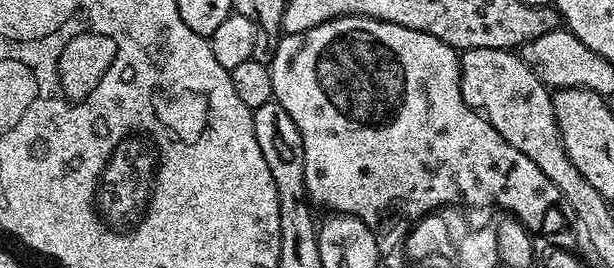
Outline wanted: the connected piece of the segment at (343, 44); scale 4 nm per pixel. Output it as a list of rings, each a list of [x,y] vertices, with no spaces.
[[[336,16],[336,18],[335,18],[335,19],[333,19],[333,20],[328,20],[328,21],[327,21],[327,22],[323,22],[323,23],[322,23],[322,24],[320,24],[320,25],[319,25],[319,26],[315,26],[315,27],[314,27],[314,28],[312,28],[312,29],[311,29],[311,30],[303,30],[303,31],[302,31],[302,32],[291,32],[291,33],[288,33],[288,34],[285,34],[285,35],[282,35],[282,36],[281,36],[281,37],[280,37],[280,39],[278,39],[278,40],[277,40],[277,41],[276,41],[276,44],[275,44],[275,47],[277,47],[277,49],[275,49],[275,50],[274,50],[274,52],[273,52],[273,60],[272,60],[272,59],[271,59],[271,63],[270,63],[270,64],[269,64],[269,73],[270,73],[270,74],[271,74],[271,82],[272,82],[272,83],[273,83],[273,100],[274,100],[274,101],[275,101],[275,103],[277,103],[277,104],[278,104],[278,105],[279,105],[279,106],[283,106],[283,110],[287,110],[287,114],[291,114],[291,122],[295,122],[295,126],[299,126],[299,134],[300,134],[300,135],[301,135],[301,137],[302,137],[302,138],[303,138],[303,174],[304,174],[304,175],[305,175],[305,194],[306,194],[306,197],[308,197],[308,199],[309,199],[309,200],[310,200],[310,201],[312,201],[312,203],[313,203],[313,204],[314,204],[314,205],[317,205],[317,204],[322,204],[322,206],[323,206],[323,207],[325,207],[325,208],[329,208],[329,209],[325,209],[325,210],[328,210],[328,211],[329,211],[329,212],[330,212],[330,213],[333,213],[333,214],[344,214],[344,215],[347,215],[347,216],[354,216],[354,217],[355,217],[355,218],[359,218],[359,219],[360,219],[360,220],[361,220],[361,221],[362,221],[362,222],[364,222],[364,223],[365,223],[365,224],[366,224],[366,225],[367,225],[367,227],[368,227],[368,228],[371,228],[371,229],[374,229],[374,230],[377,230],[377,229],[380,229],[380,228],[381,228],[381,227],[382,227],[382,226],[385,226],[385,227],[386,227],[386,228],[388,228],[388,229],[392,229],[392,228],[393,228],[393,227],[395,227],[395,226],[396,226],[396,224],[398,224],[398,225],[399,225],[399,226],[405,226],[405,227],[407,227],[407,228],[409,228],[409,227],[410,227],[410,224],[411,224],[411,222],[412,222],[412,221],[415,221],[415,220],[419,220],[419,219],[421,219],[421,218],[422,218],[422,217],[424,217],[424,216],[426,216],[426,214],[427,214],[427,213],[428,213],[428,212],[429,212],[429,211],[438,211],[438,210],[445,210],[445,209],[448,209],[448,208],[449,208],[449,207],[450,207],[450,206],[457,206],[457,205],[453,205],[453,204],[457,204],[457,203],[461,203],[461,204],[474,204],[474,206],[475,206],[475,207],[477,207],[477,208],[489,208],[489,207],[491,207],[491,206],[492,206],[492,204],[494,204],[494,206],[495,206],[495,207],[497,207],[497,208],[506,208],[506,210],[507,210],[507,211],[505,211],[505,212],[506,212],[506,213],[509,213],[509,214],[512,214],[512,215],[513,215],[513,216],[514,216],[514,217],[516,217],[516,219],[517,219],[517,220],[519,220],[519,221],[520,221],[520,222],[521,222],[521,223],[523,223],[523,224],[525,224],[525,225],[526,225],[526,227],[528,227],[528,228],[529,228],[529,230],[530,230],[530,233],[533,233],[533,234],[536,234],[536,232],[538,232],[538,234],[539,234],[539,235],[541,235],[541,236],[542,236],[542,238],[543,238],[543,239],[545,239],[545,240],[550,240],[550,242],[551,242],[551,244],[550,244],[550,245],[552,245],[552,247],[553,247],[553,248],[554,248],[554,249],[568,249],[568,250],[573,250],[573,249],[576,249],[576,247],[575,247],[575,246],[576,246],[576,244],[577,244],[577,236],[578,236],[578,240],[579,240],[579,225],[578,225],[578,223],[577,223],[577,216],[576,216],[576,215],[575,215],[575,213],[574,213],[574,212],[573,212],[573,211],[572,211],[572,210],[571,210],[571,202],[567,202],[567,198],[563,198],[563,194],[559,194],[559,186],[555,186],[555,182],[551,182],[551,178],[547,178],[547,174],[543,174],[543,170],[539,170],[539,166],[535,166],[535,162],[531,162],[531,158],[527,158],[527,154],[519,154],[519,150],[515,150],[515,146],[511,146],[511,145],[510,145],[510,144],[509,144],[509,143],[507,143],[507,142],[506,142],[506,140],[505,140],[505,139],[504,139],[504,138],[503,138],[503,134],[499,134],[499,130],[495,130],[495,126],[491,126],[491,122],[487,122],[487,121],[486,121],[486,120],[484,120],[484,118],[482,118],[482,116],[481,116],[481,115],[479,115],[479,114],[478,114],[478,112],[477,112],[477,111],[476,111],[476,110],[475,110],[475,109],[474,109],[474,108],[469,108],[469,107],[468,107],[468,106],[467,106],[467,102],[463,102],[463,98],[462,98],[462,97],[461,97],[461,62],[460,62],[460,59],[459,59],[459,52],[458,52],[458,49],[456,49],[456,48],[452,48],[452,47],[451,47],[451,46],[447,46],[447,45],[446,45],[446,44],[444,44],[444,43],[443,43],[443,42],[439,42],[439,38],[435,38],[435,37],[434,37],[434,36],[432,36],[432,35],[431,35],[431,34],[423,34],[423,33],[422,33],[422,32],[420,32],[420,31],[419,31],[419,30],[407,30],[407,26],[395,26],[395,25],[394,25],[394,24],[392,24],[392,23],[391,23],[391,22],[383,22],[383,21],[382,21],[382,20],[372,20],[372,19],[371,19],[371,18],[367,18],[367,17],[366,17],[366,16]]]

